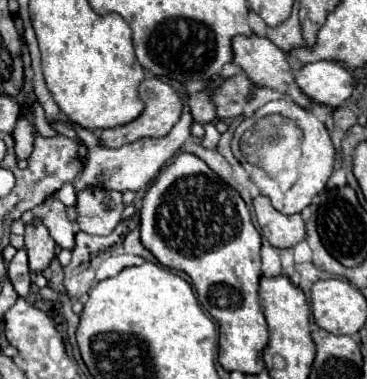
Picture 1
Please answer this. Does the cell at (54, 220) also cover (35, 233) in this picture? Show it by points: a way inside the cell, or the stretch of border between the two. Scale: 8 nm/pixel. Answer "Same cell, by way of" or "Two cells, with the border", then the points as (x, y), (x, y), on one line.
Two cells, with the border (41, 219), (42, 224), (44, 224), (44, 226), (46, 226), (46, 228), (49, 230), (50, 236), (52, 236), (52, 238), (56, 241), (57, 245)

